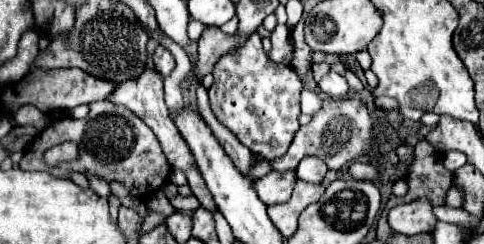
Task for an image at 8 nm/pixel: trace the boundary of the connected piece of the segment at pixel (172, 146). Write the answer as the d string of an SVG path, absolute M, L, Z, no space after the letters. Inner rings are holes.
M146 69L140 77L132 79L132 81L126 81L126 83L120 83L120 85L110 93L108 101L114 103L114 105L124 105L124 107L128 107L132 113L136 113L138 117L142 117L142 121L144 121L144 123L154 131L154 135L158 137L158 141L160 141L160 145L162 145L162 151L164 151L168 163L170 163L174 169L186 171L188 185L192 187L192 193L198 197L198 201L202 203L202 207L214 211L216 205L214 205L214 201L212 201L212 195L210 195L210 191L206 189L206 183L204 183L202 175L200 175L198 169L194 167L194 155L192 155L190 149L186 147L186 141L182 139L180 131L176 129L174 121L172 121L170 115L168 115L168 107L166 107L166 103L164 103L164 91L162 91L162 75L160 75L158 71L148 71L148 69Z

